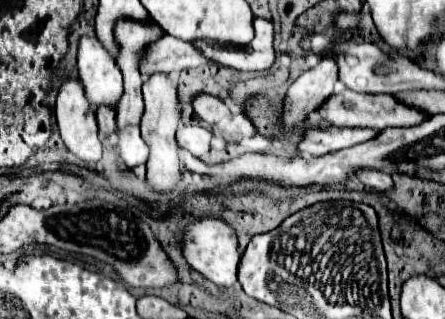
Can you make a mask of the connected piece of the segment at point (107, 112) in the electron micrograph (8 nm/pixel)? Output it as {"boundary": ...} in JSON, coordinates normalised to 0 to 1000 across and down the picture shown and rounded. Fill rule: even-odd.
{"boundary":[[[220,332],[216,370],[220,370],[229,426],[234,426],[234,414],[243,414],[243,426],[247,426],[261,408],[261,339],[256,332]]]}

